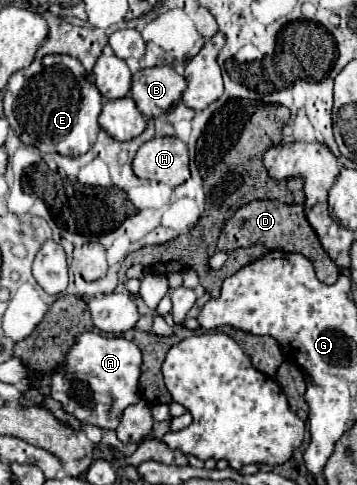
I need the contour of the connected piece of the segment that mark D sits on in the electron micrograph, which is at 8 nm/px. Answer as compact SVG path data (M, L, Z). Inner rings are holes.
M264 199L264 201L252 201L244 207L240 207L226 221L226 225L220 233L218 249L220 251L234 251L236 247L250 247L254 243L260 243L268 249L280 249L280 251L300 253L300 255L308 257L312 261L314 269L316 269L316 277L326 285L332 285L340 277L338 265L328 257L328 253L324 251L316 231L306 221L302 205L286 205L286 203L280 203L280 201Z

